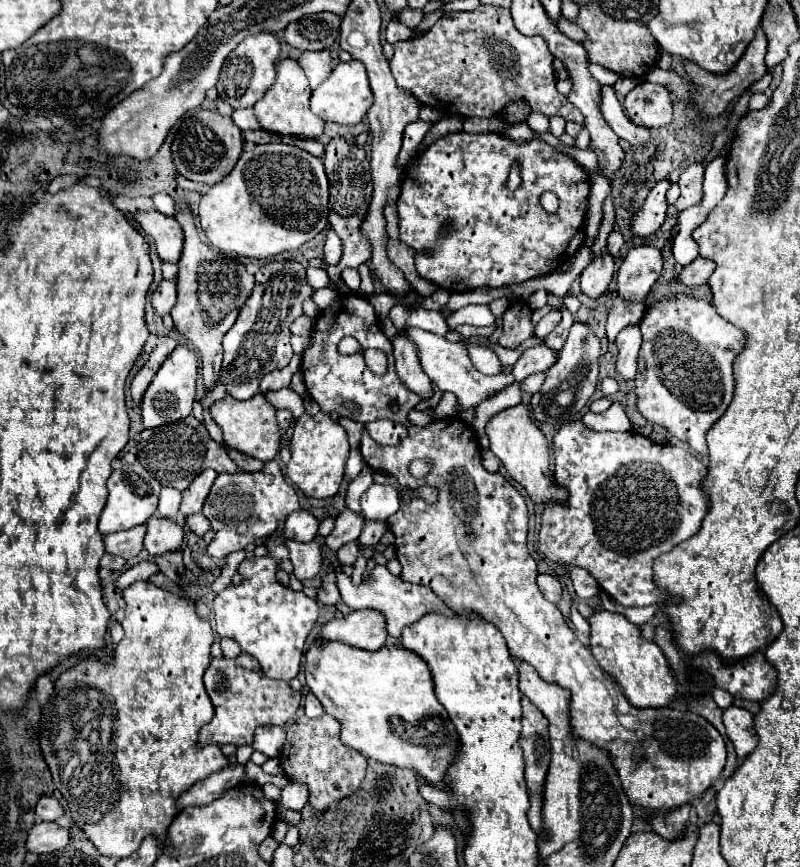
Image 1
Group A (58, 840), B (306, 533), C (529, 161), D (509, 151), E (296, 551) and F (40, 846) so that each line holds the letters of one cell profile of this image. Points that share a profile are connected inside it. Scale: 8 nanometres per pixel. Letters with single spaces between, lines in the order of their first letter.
A F
B
C D
E

